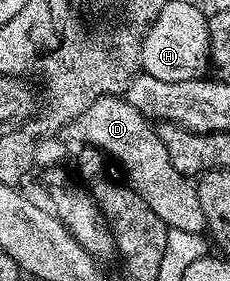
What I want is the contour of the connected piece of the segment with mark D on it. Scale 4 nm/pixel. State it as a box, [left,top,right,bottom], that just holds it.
[75,95,206,235]

